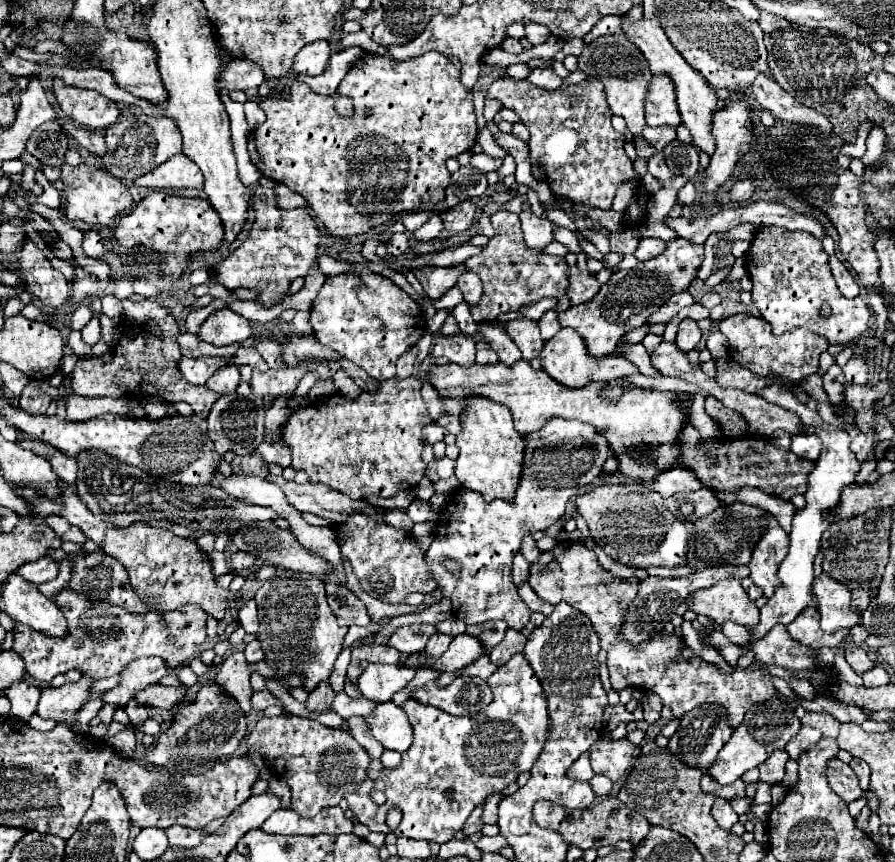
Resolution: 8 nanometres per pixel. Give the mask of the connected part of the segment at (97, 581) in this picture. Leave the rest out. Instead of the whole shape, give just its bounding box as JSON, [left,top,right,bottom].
[49,548,147,612]

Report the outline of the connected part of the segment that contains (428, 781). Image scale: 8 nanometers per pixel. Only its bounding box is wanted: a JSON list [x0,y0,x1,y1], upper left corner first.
[345,654,549,844]

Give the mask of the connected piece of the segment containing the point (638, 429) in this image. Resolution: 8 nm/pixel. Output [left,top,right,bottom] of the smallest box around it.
[427,360,685,480]

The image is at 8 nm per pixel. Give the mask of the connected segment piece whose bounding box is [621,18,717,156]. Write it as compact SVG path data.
M657 18L651 20L637 20L637 22L623 22L623 32L625 36L641 50L641 54L645 56L645 60L649 62L649 70L651 74L667 74L673 82L675 82L675 92L677 92L677 104L679 104L679 112L681 112L681 120L683 126L691 132L693 136L693 144L703 150L707 156L711 156L715 152L715 138L711 134L711 122L713 122L713 112L717 108L717 96L713 92L713 88L709 88L709 84L701 78L701 74L697 70L693 70L683 56L673 48L673 44L669 42L667 34L663 32L663 28L659 26Z

